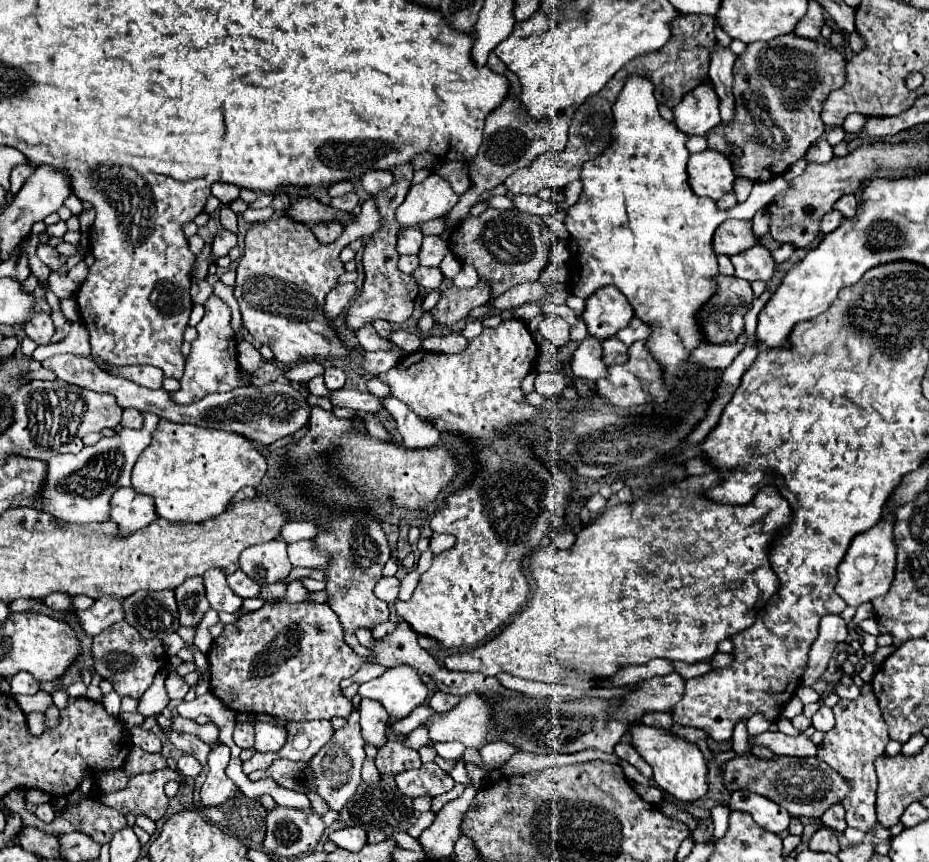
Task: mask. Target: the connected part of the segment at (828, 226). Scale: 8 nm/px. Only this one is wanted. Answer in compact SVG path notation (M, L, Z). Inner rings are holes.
M832 210L830 214L826 214L826 218L822 218L822 226L820 226L820 230L822 230L824 234L828 234L828 232L836 230L836 228L840 226L842 220L844 220L844 216L842 216L838 210Z

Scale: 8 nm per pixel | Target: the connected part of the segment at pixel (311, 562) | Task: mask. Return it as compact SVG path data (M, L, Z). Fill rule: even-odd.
M300 540L288 546L288 558L292 566L302 566L302 568L324 568L328 556L314 548L310 540Z

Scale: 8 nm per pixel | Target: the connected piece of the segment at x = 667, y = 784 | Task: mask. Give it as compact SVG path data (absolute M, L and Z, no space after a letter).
M638 724L638 730L630 730L630 742L638 750L638 754L652 766L654 782L662 790L686 802L694 802L696 798L704 798L708 794L708 766L696 744L672 732L644 726L644 724Z

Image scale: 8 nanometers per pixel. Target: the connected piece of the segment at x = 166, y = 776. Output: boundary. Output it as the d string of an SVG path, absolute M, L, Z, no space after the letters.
M162 768L150 774L138 774L134 776L126 792L112 792L112 794L102 794L100 800L106 800L114 810L126 814L146 814L152 820L160 820L166 814L168 808L168 796L164 792L164 786L168 780L178 780L182 784L182 778L178 772L170 768Z

